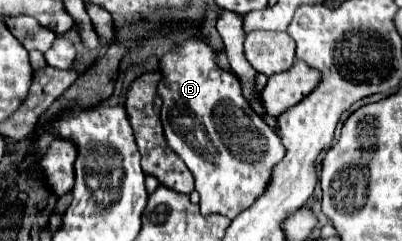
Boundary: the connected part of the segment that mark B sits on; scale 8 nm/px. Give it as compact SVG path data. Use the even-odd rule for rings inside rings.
M193 35L185 39L173 51L161 57L161 81L157 85L157 91L163 101L161 123L165 129L165 141L171 151L175 151L193 173L195 191L201 195L201 213L219 213L229 219L235 219L241 211L251 207L253 201L263 193L271 169L275 163L281 161L281 153L285 153L285 147L281 145L275 129L271 129L245 101L237 75L231 71L223 71L219 63L215 63L215 55L219 55L219 51L211 47L207 37Z

